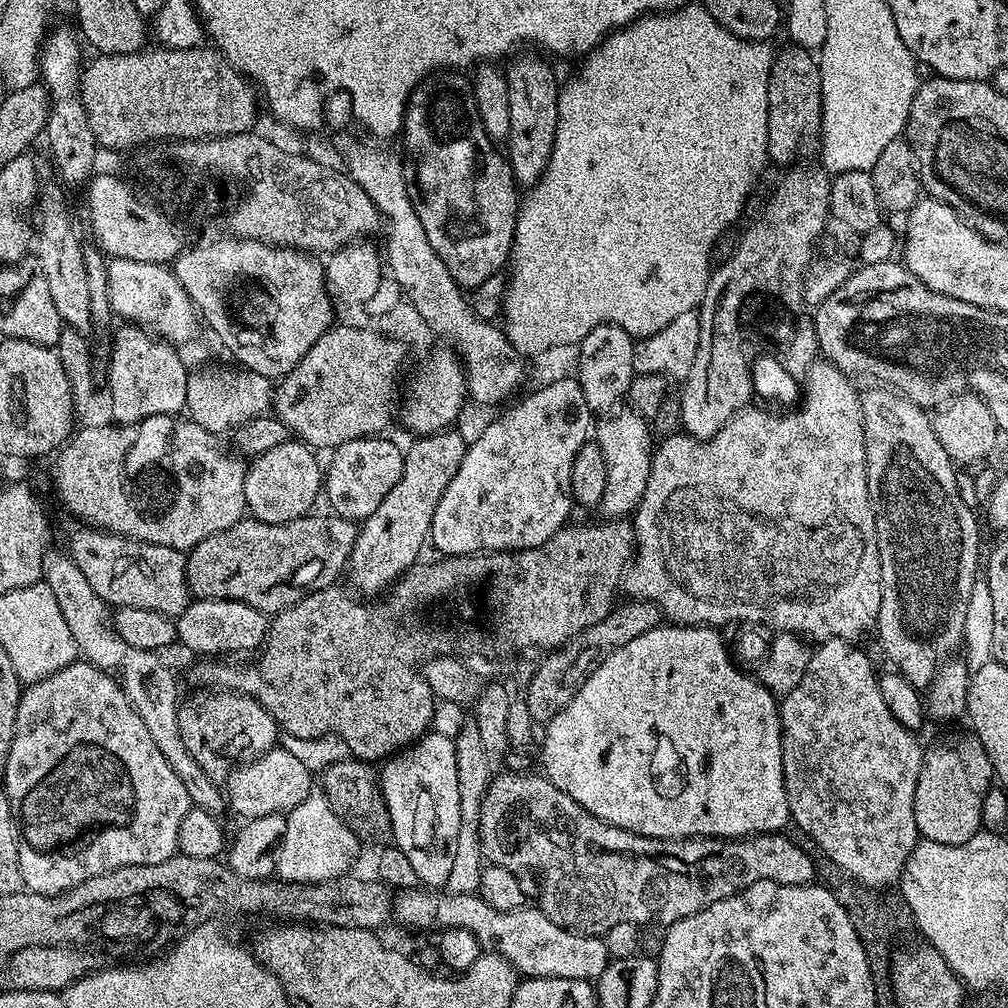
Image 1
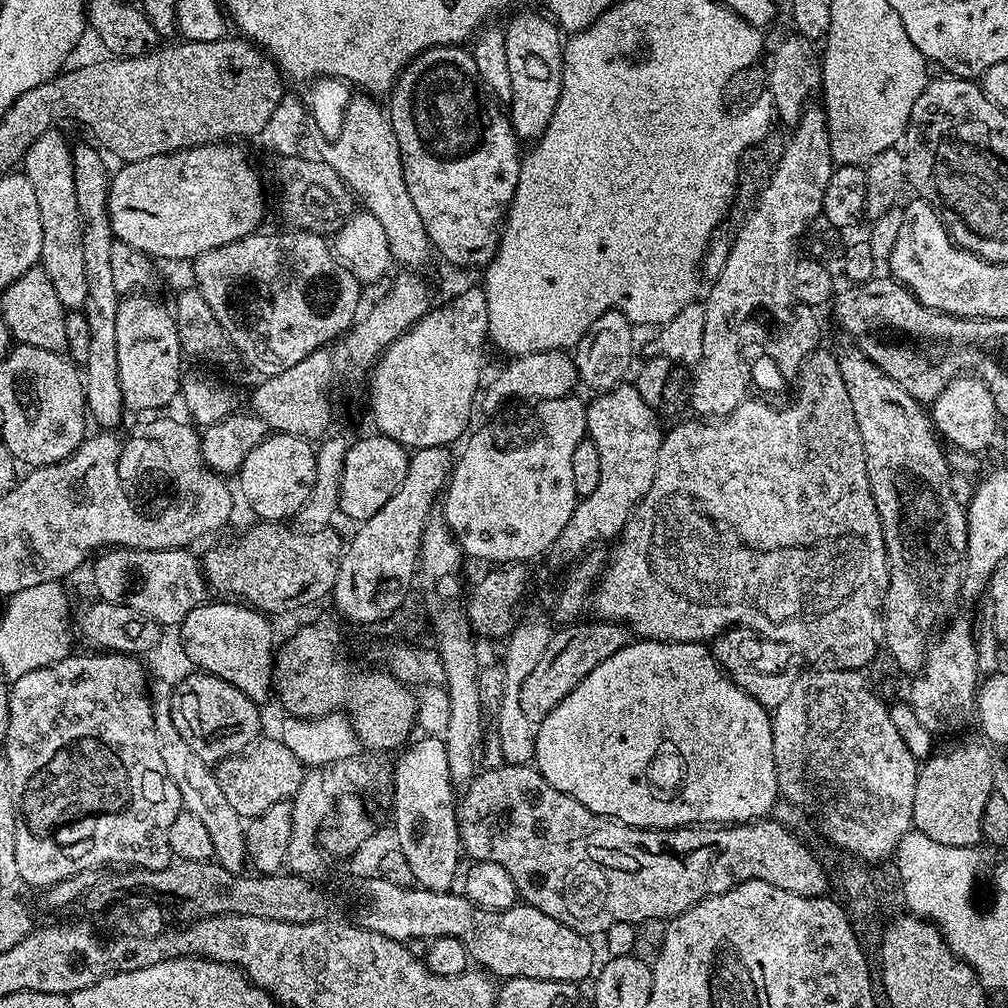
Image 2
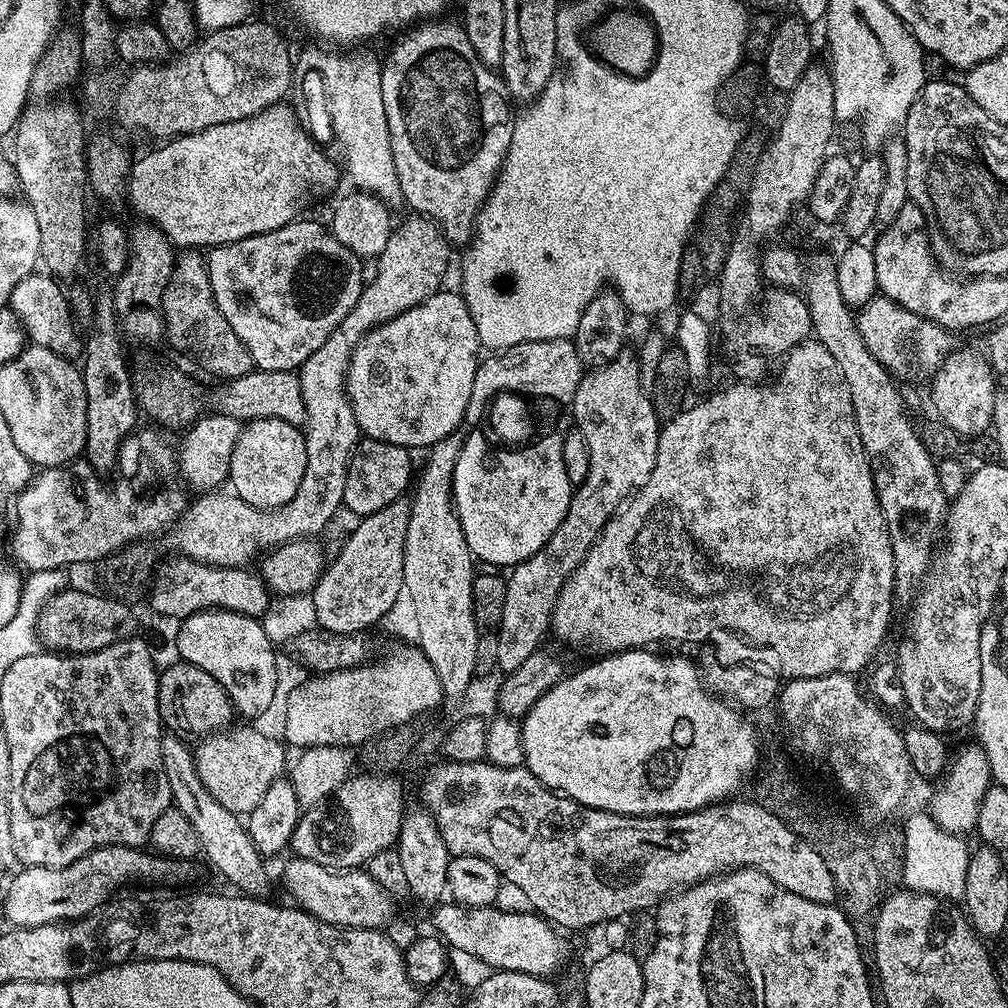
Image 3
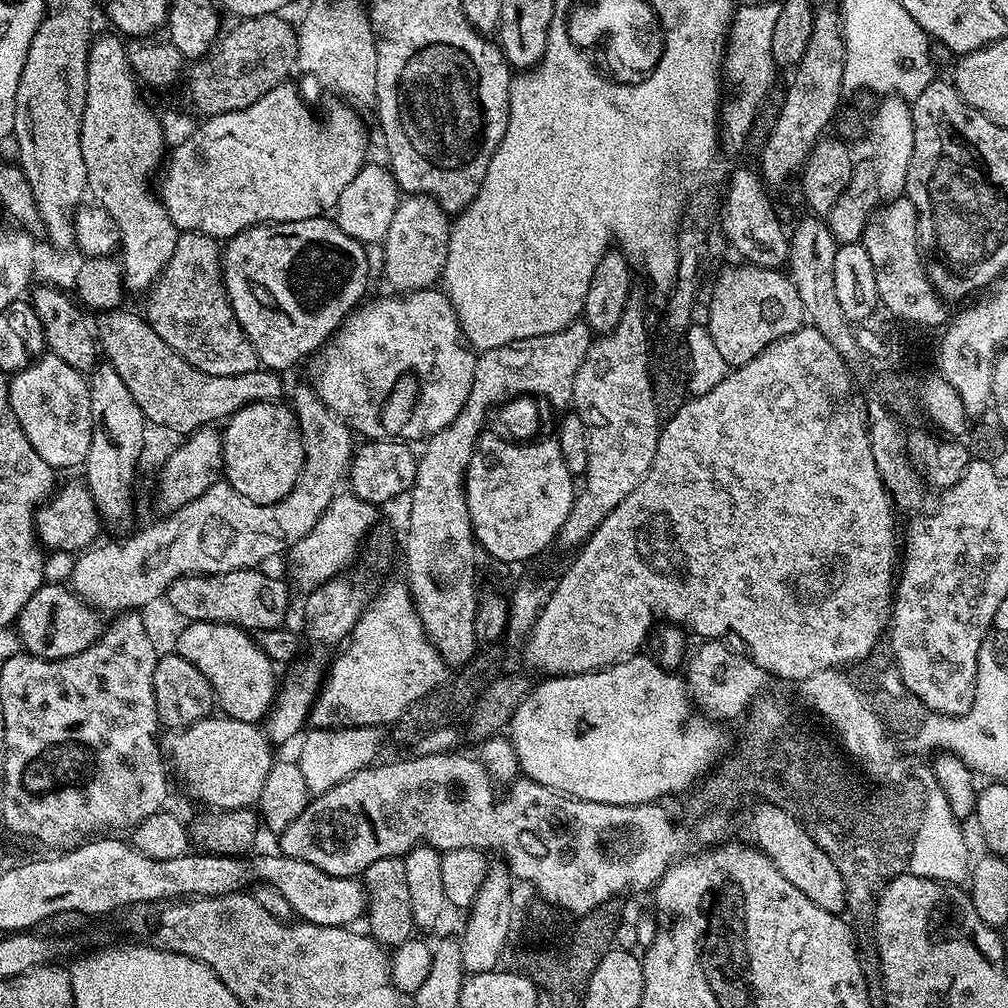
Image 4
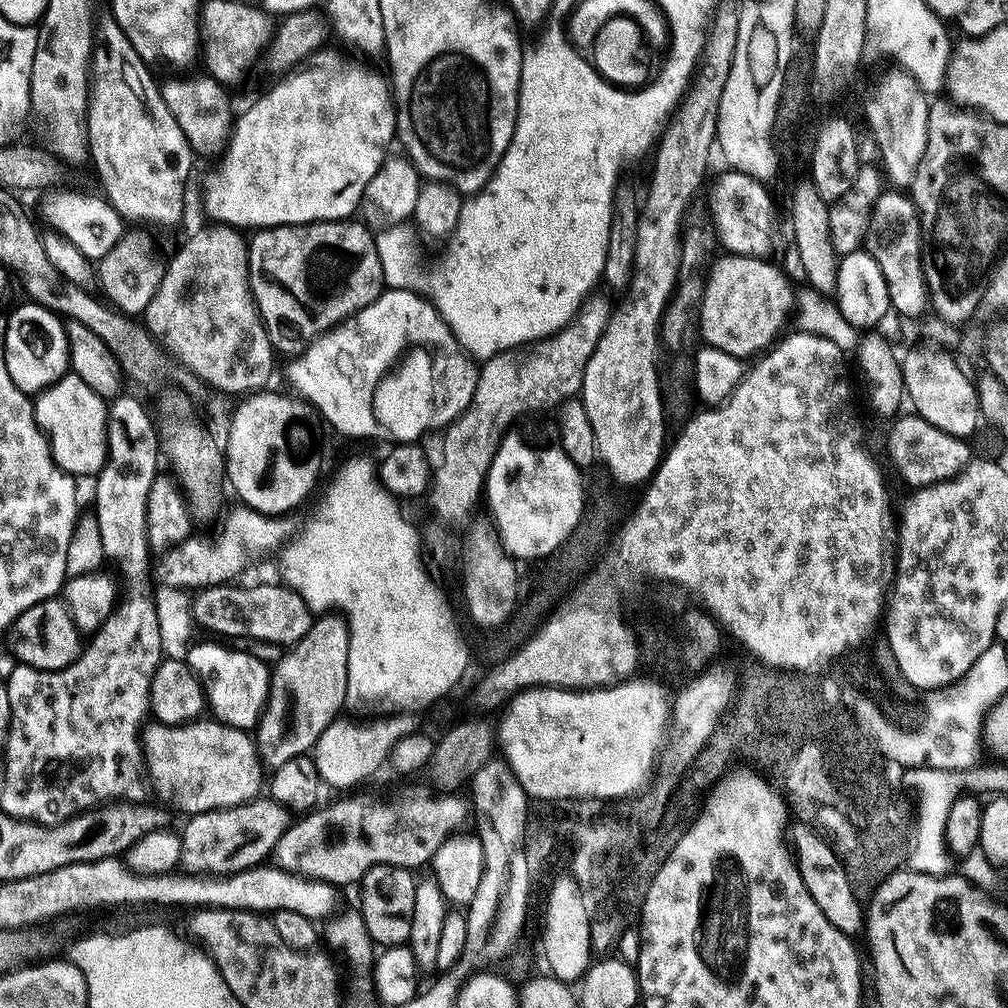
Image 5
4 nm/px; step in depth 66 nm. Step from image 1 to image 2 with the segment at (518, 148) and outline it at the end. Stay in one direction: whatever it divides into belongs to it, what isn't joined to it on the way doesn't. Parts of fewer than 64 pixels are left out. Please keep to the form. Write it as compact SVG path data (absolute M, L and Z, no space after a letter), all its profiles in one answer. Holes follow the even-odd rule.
M543 11L520 12L504 32L506 38L506 66L510 66L510 119L517 141L535 142L546 130L558 104L564 77L564 44L562 32L555 20Z

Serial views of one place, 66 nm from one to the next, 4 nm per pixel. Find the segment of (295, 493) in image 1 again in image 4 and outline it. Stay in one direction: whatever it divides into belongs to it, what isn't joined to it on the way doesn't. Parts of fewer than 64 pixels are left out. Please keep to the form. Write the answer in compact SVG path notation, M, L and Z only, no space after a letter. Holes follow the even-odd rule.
M257 402L239 408L222 429L222 472L238 494L258 504L279 504L295 490L304 468L297 416L284 402Z

